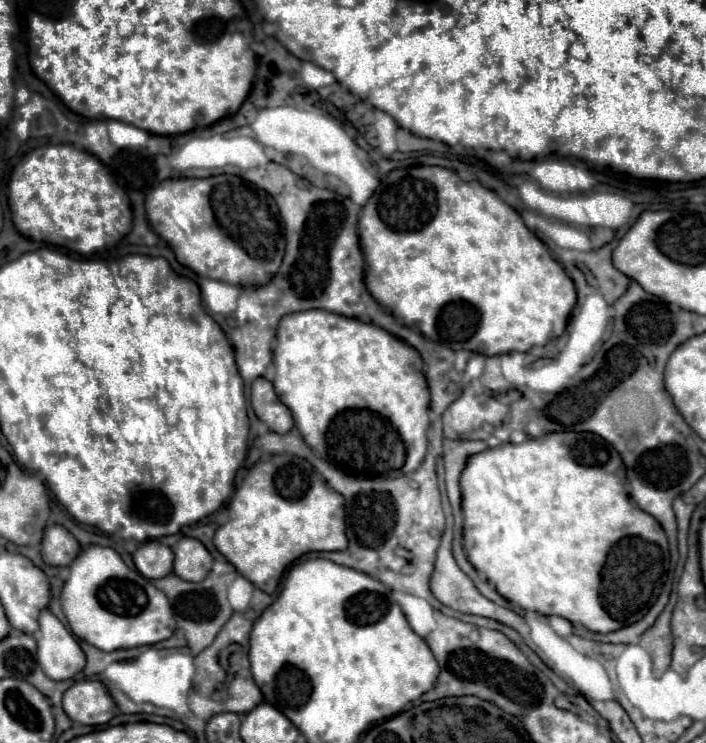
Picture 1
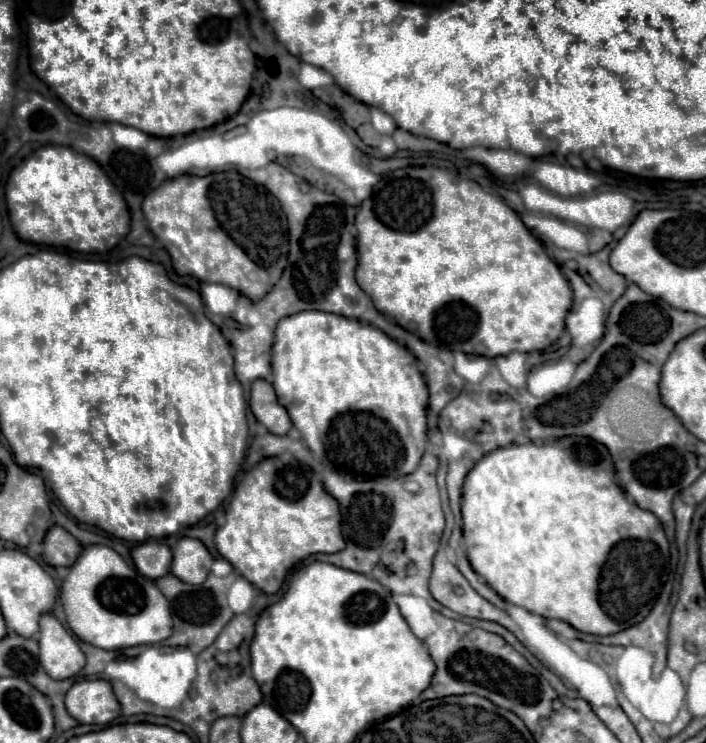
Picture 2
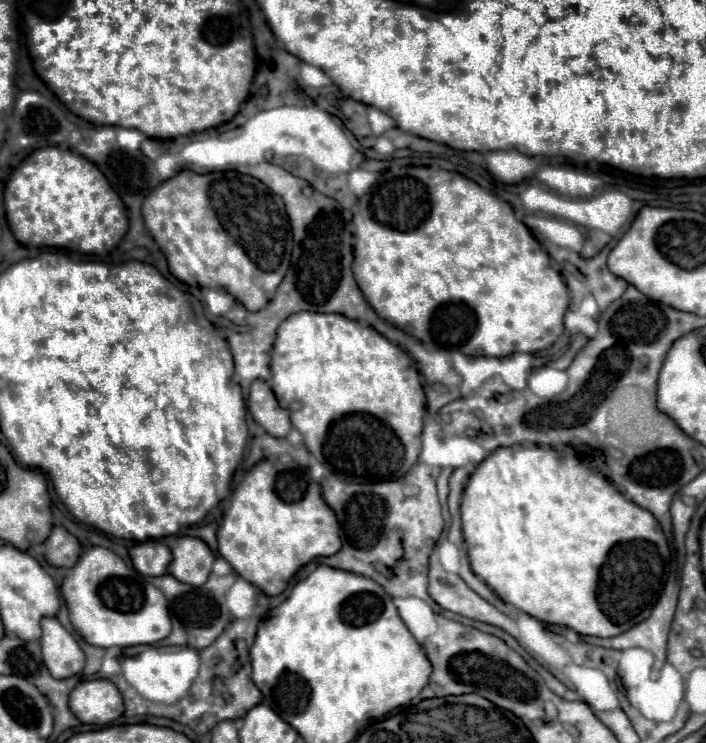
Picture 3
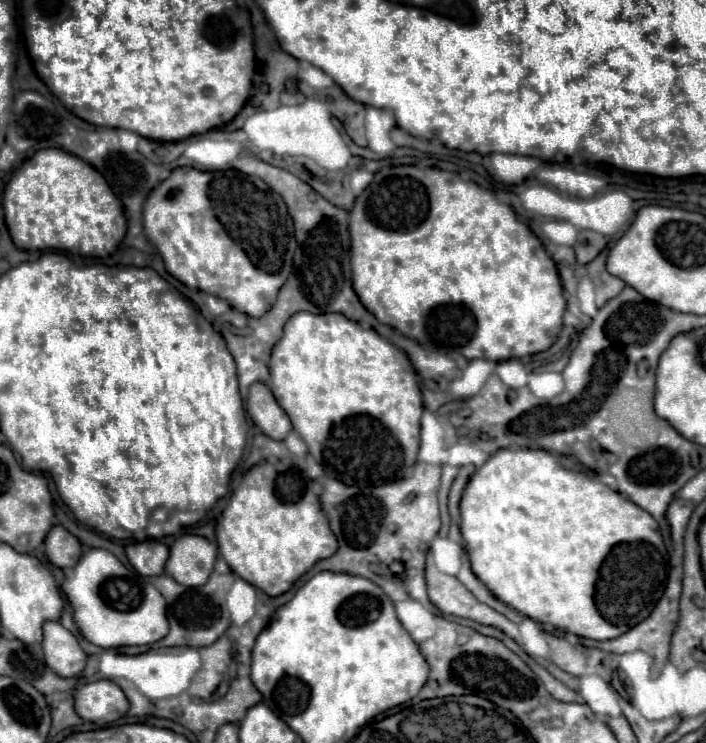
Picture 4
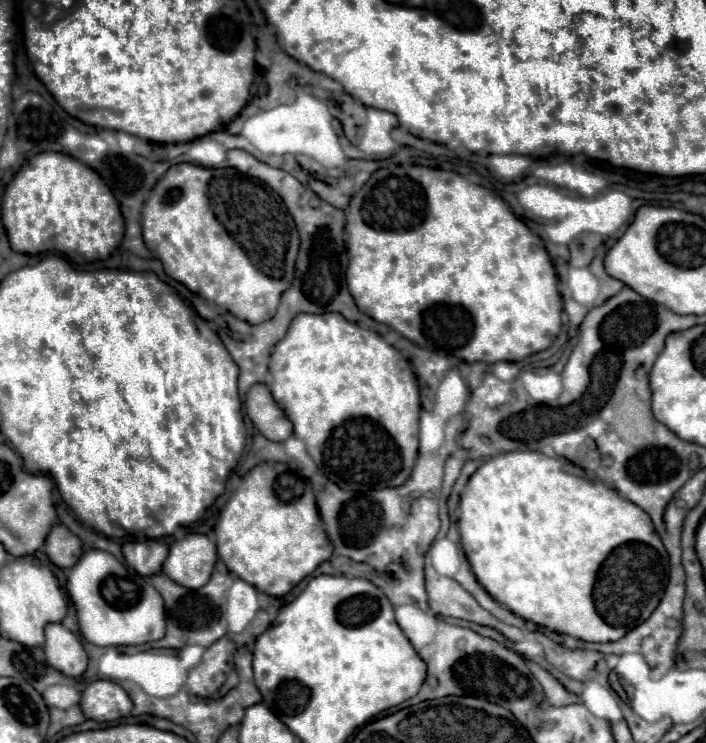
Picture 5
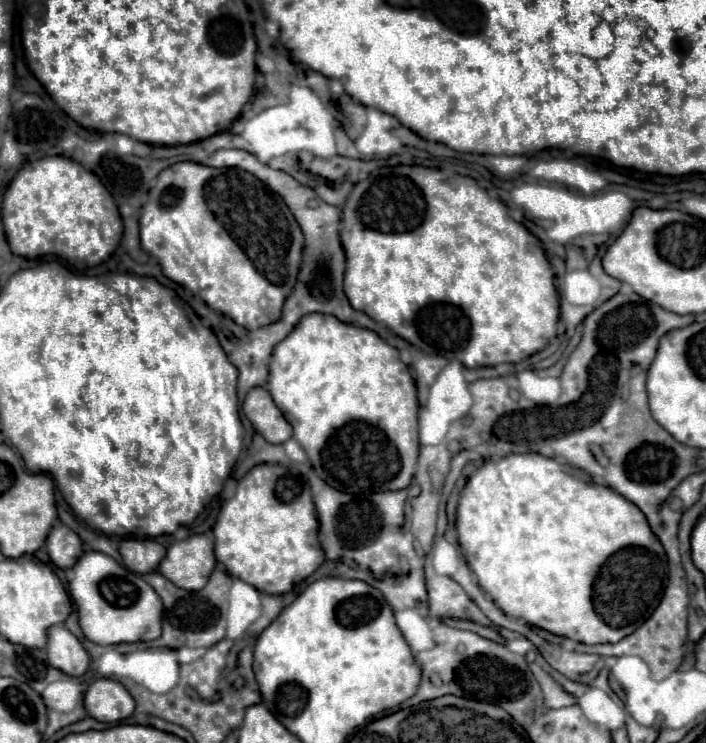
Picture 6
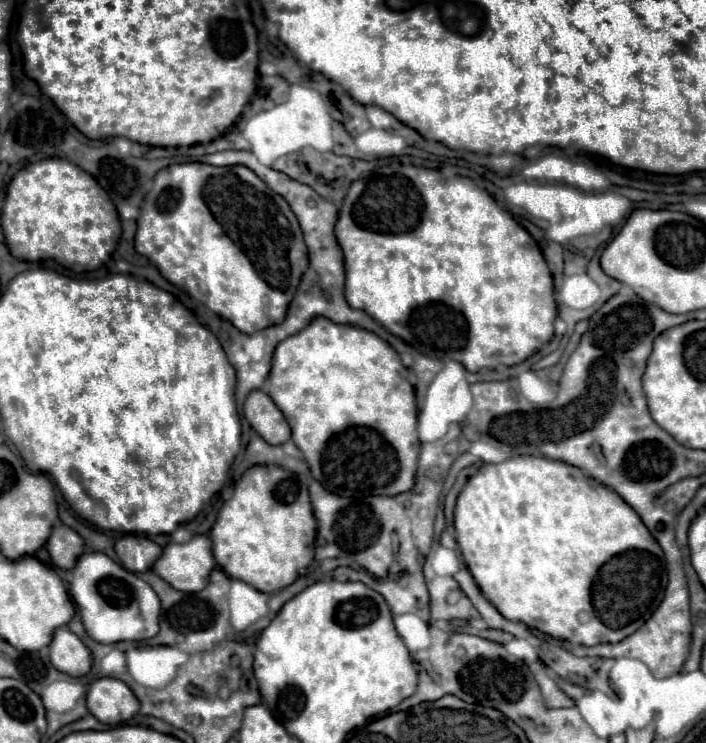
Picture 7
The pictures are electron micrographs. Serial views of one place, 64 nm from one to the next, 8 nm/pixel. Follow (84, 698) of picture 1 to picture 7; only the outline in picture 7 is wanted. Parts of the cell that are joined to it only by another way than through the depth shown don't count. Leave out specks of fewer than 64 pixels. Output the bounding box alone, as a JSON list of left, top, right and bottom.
[86,678,140,726]

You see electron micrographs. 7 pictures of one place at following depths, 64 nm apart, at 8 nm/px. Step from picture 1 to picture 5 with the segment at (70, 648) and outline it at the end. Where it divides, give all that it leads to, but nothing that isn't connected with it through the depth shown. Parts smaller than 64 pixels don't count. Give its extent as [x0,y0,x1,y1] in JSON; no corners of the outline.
[44,622,88,676]

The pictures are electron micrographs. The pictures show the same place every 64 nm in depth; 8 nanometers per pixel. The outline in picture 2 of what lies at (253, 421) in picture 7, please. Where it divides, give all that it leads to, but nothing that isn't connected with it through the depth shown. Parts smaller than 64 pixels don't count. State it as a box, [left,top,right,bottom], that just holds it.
[250,380,292,434]

